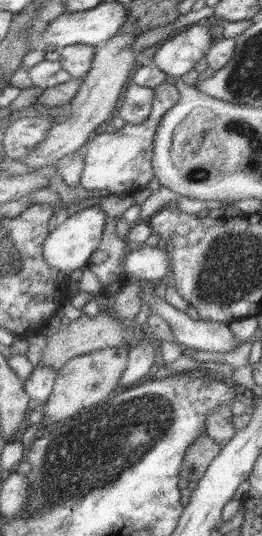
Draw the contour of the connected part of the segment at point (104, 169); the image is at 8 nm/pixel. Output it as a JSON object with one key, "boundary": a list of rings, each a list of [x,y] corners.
{"boundary":[[[162,82],[153,89],[152,107],[148,119],[140,124],[124,124],[122,128],[108,133],[100,129],[93,135],[92,140],[84,145],[84,166],[80,176],[80,187],[85,191],[106,190],[112,194],[136,192],[146,188],[154,178],[152,173],[152,143],[154,133],[168,108],[172,108],[179,100],[178,90],[172,84]]]}

